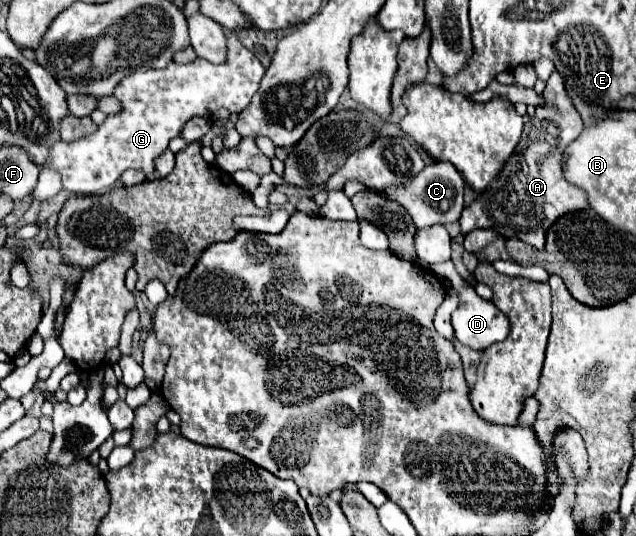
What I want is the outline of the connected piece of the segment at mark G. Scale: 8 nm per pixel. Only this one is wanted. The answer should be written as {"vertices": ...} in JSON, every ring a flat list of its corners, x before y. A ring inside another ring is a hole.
{"vertices":[[240,29,228,31,228,55,222,65,196,59,180,65,168,63,164,69,134,71,118,83,114,97,120,101,120,111,106,115,104,123,94,133,80,137,74,143,56,141,48,149,48,159,40,169,54,169,62,177,62,187,74,195,100,195,116,185,126,169,142,171,152,177,154,161,168,149,172,137,180,137,186,121,192,117,212,117,220,109,240,113,264,77,266,69,255,55,238,39]]}

